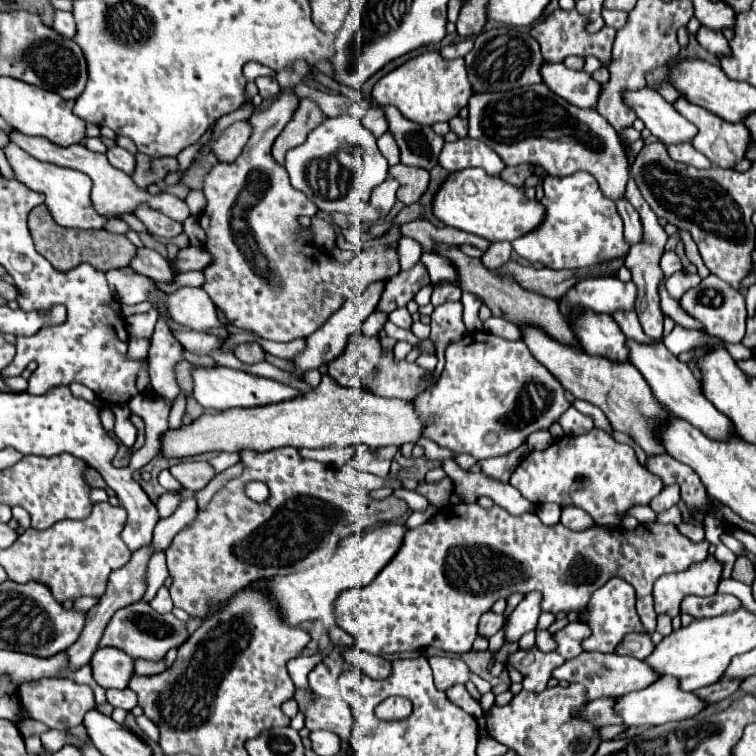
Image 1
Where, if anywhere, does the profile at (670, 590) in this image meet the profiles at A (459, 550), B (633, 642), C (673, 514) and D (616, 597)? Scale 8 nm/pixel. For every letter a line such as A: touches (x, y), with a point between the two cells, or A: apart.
A: touches (668, 573)
B: apart
C: apart
D: apart

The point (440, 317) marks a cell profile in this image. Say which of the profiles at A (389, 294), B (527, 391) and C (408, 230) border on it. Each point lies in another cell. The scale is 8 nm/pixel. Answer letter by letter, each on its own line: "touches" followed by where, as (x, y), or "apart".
A: apart
B: touches (444, 355)
C: apart

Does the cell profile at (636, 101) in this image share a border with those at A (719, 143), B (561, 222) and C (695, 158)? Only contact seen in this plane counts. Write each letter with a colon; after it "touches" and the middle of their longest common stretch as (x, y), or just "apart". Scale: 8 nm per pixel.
A: touches (687, 119)
B: apart
C: touches (678, 143)

